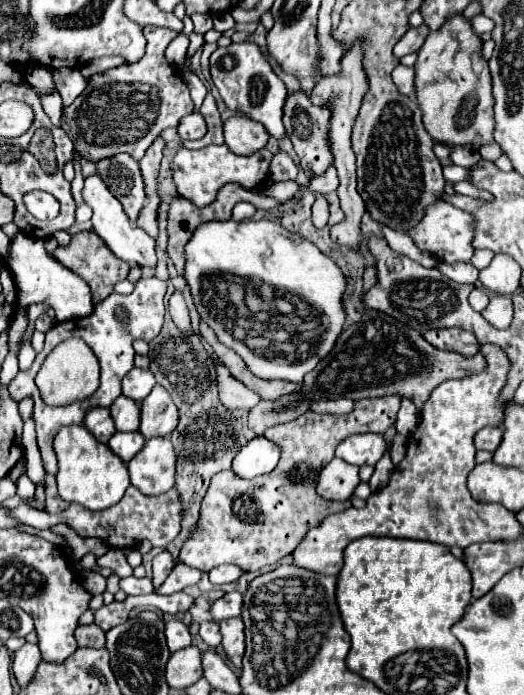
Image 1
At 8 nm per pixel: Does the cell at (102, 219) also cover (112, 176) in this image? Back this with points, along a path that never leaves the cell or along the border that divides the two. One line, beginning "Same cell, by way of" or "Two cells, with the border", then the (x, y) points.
Two cells, with the border (97, 173), (103, 179), (111, 194), (121, 202), (129, 220), (136, 223)

